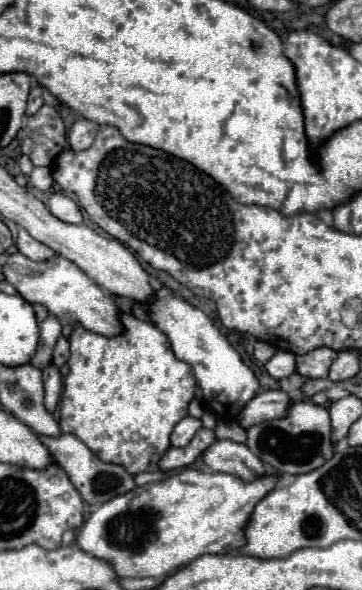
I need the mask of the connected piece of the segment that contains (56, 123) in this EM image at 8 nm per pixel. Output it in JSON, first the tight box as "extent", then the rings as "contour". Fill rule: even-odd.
{"extent":[21,106,65,166],"contour":[[[41,106],[41,110],[27,120],[21,152],[29,156],[35,166],[49,166],[65,148],[65,142],[65,124],[59,112],[53,106]]]}

